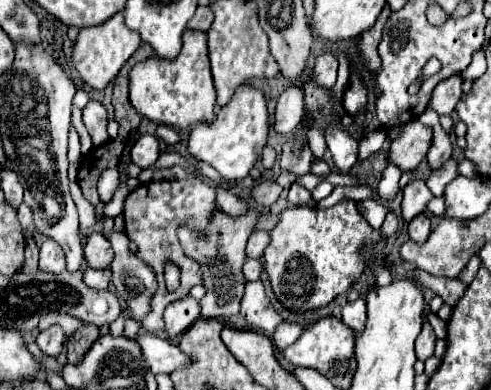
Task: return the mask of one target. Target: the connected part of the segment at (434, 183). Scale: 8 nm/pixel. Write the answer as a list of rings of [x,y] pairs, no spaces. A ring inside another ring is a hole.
[[[449,159],[443,163],[441,169],[433,171],[427,179],[427,187],[431,189],[431,193],[435,197],[443,195],[443,189],[447,183],[451,183],[455,177],[459,177],[459,169],[457,169],[457,159]]]

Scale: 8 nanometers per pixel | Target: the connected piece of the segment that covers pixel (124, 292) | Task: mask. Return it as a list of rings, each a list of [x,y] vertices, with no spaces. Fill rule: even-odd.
[[[111,231],[109,241],[115,251],[115,259],[111,263],[113,283],[117,287],[117,293],[131,309],[133,319],[141,322],[151,309],[151,299],[157,289],[155,275],[141,259],[129,251],[129,239],[125,231]]]

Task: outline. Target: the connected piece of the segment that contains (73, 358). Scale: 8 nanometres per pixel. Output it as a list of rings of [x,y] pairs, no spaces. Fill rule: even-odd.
[[[83,325],[75,331],[75,335],[67,341],[67,359],[69,363],[79,363],[81,357],[85,355],[85,351],[97,341],[99,337],[99,327],[97,325]]]

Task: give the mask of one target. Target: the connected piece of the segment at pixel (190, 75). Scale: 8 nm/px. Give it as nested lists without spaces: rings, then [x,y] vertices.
[[[187,29],[183,33],[183,49],[175,59],[161,59],[161,57],[149,57],[141,63],[137,63],[129,75],[129,99],[137,113],[143,117],[155,121],[173,125],[175,129],[191,129],[191,125],[197,125],[201,121],[215,119],[213,107],[215,107],[215,85],[211,77],[209,67],[209,55],[207,55],[207,35],[203,31],[191,31]]]

